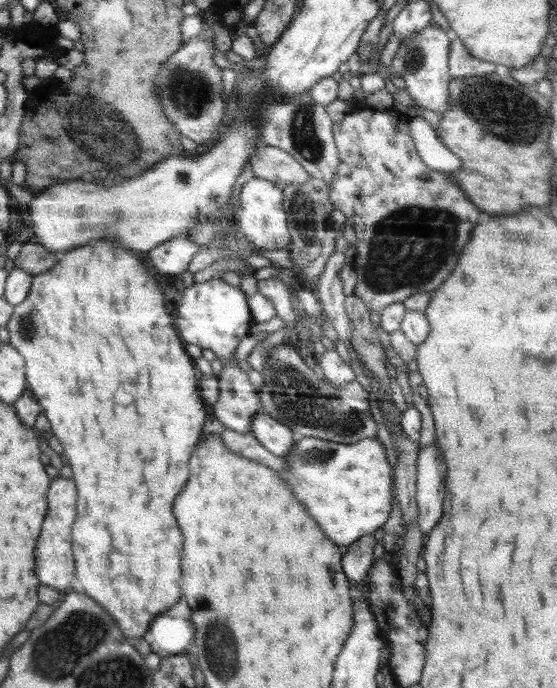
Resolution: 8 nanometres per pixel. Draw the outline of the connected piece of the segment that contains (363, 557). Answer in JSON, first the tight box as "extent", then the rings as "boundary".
{"extent":[342,534,374,593],"boundary":[[[374,534],[361,536],[358,540],[347,545],[348,552],[342,558],[344,574],[350,579],[354,593],[364,592],[363,578],[368,574],[373,563]]]}

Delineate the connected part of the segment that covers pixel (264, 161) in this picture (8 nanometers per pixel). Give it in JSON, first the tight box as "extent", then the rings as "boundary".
{"extent":[249,145,310,189],"boundary":[[[258,145],[249,158],[255,177],[270,180],[281,189],[310,180],[307,170],[282,148]]]}

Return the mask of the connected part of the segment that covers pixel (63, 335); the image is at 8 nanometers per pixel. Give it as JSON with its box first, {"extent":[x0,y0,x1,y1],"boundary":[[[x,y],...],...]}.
{"extent":[6,236,208,641],"boundary":[[[103,236],[100,241],[96,241],[96,243],[92,243],[92,245],[84,245],[84,247],[78,247],[76,249],[71,249],[69,252],[63,252],[60,254],[59,261],[54,264],[50,270],[34,276],[33,282],[31,283],[30,294],[19,305],[13,307],[12,317],[6,324],[6,328],[8,328],[10,335],[9,344],[24,357],[25,379],[27,380],[27,384],[34,392],[38,402],[40,402],[39,405],[41,406],[41,410],[43,411],[44,416],[48,418],[54,436],[56,436],[56,438],[62,442],[62,446],[64,446],[64,456],[66,456],[68,462],[70,462],[72,478],[74,478],[76,488],[78,488],[78,502],[76,502],[78,518],[74,521],[71,530],[72,550],[75,560],[75,584],[84,594],[87,594],[100,606],[105,608],[105,611],[115,620],[120,632],[122,632],[122,634],[130,641],[135,638],[143,637],[144,633],[148,630],[150,623],[160,613],[164,613],[165,610],[174,606],[182,597],[180,582],[180,578],[182,578],[182,570],[180,570],[180,560],[182,560],[182,542],[184,542],[184,538],[182,538],[182,532],[180,532],[180,528],[178,528],[178,524],[176,524],[176,518],[174,518],[174,512],[172,512],[172,504],[174,504],[176,496],[182,492],[182,488],[184,488],[186,482],[188,482],[190,457],[192,457],[192,453],[194,453],[195,448],[198,445],[202,427],[208,420],[208,417],[206,417],[206,403],[201,397],[199,389],[196,389],[196,366],[192,364],[190,355],[184,350],[184,346],[182,346],[182,340],[179,337],[177,327],[175,326],[174,315],[170,314],[164,305],[164,295],[160,290],[158,281],[156,281],[156,272],[148,265],[146,257],[142,260],[140,254],[142,254],[142,252],[130,251],[130,249],[120,247],[113,236]]]}

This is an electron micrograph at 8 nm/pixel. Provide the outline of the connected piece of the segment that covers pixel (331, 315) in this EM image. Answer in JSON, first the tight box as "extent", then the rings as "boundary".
{"extent":[316,250,371,380],"boundary":[[[333,250],[316,284],[316,295],[322,304],[323,314],[328,318],[334,330],[336,330],[338,338],[346,342],[351,360],[356,361],[361,366],[362,372],[371,380],[371,374],[364,368],[349,339],[351,331],[350,321],[348,321],[346,309],[344,309],[345,295],[342,293],[342,280],[338,275],[347,255]]]}

